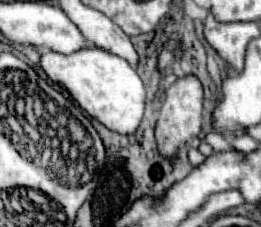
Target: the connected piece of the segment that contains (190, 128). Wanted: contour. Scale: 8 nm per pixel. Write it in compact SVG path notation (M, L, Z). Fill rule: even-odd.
M195 76L179 78L165 90L165 100L163 100L159 120L157 120L157 128L155 128L157 148L159 148L161 156L165 156L167 160L177 158L181 142L187 142L193 136L199 136L201 112L203 112L203 88L201 88L201 82Z

